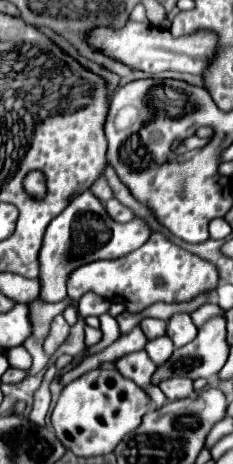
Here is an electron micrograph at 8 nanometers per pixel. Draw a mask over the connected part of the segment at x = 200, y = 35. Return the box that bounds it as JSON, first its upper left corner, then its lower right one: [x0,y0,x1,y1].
[90,22,216,74]

